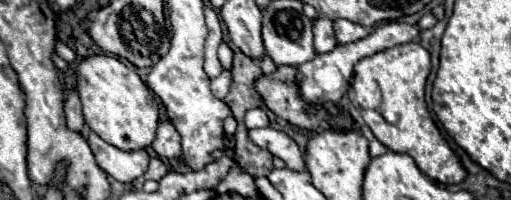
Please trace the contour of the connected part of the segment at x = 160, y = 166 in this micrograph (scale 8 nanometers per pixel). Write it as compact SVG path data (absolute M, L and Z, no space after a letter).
M156 156L156 158L152 158L152 160L150 160L150 166L148 166L148 170L146 170L144 178L146 178L146 180L160 180L166 172L168 172L166 162L164 162L164 160L160 160L160 158Z

